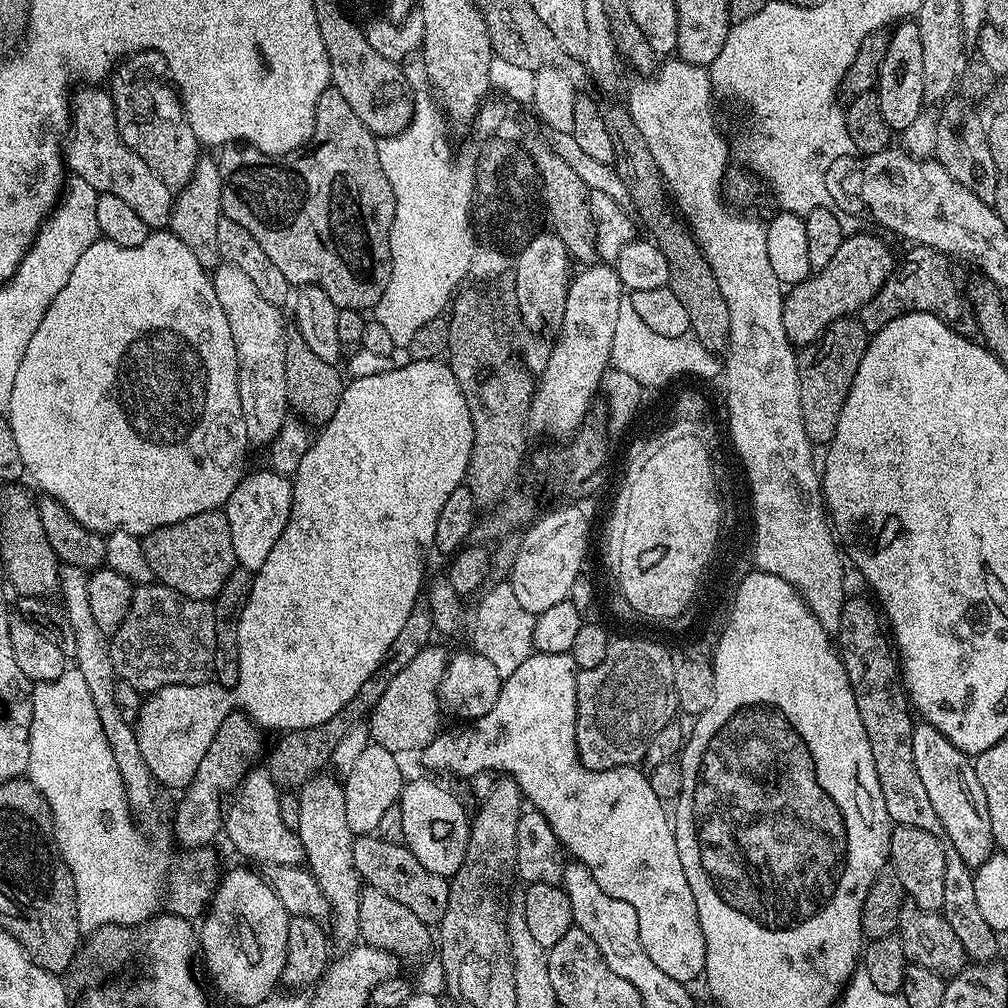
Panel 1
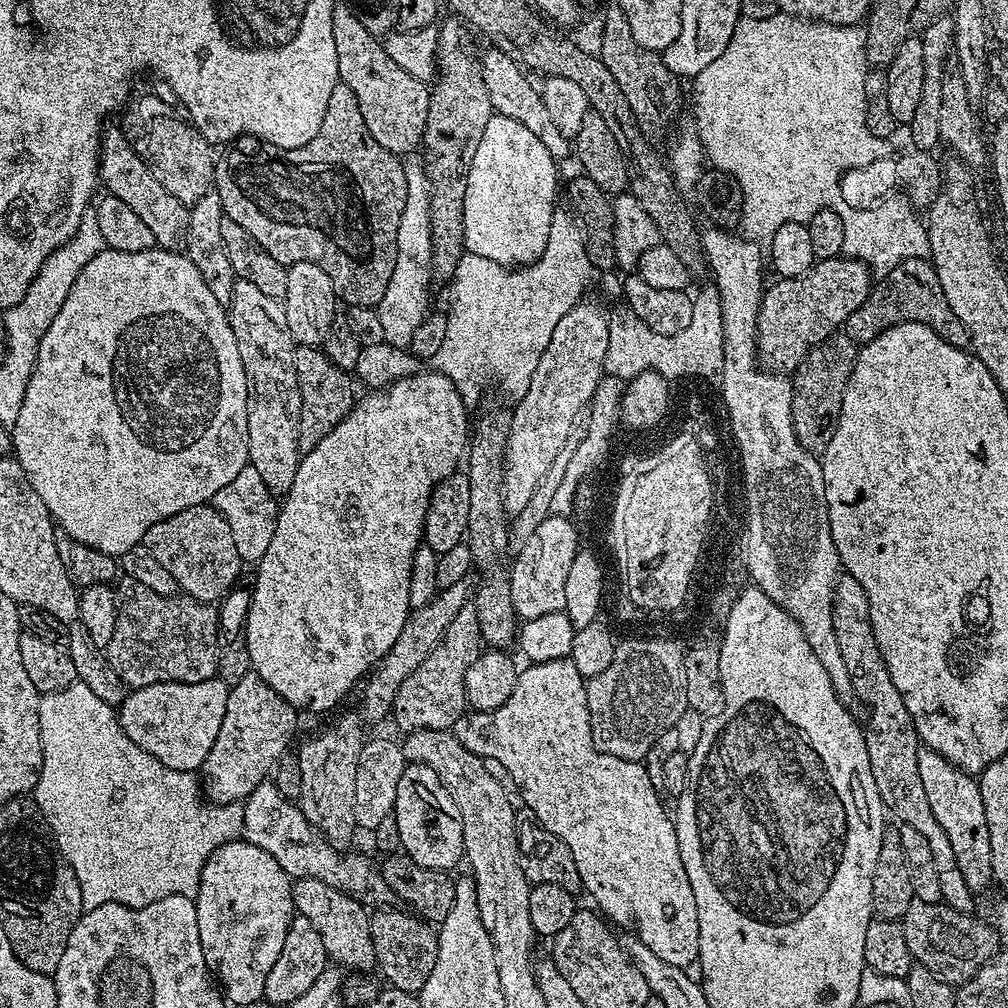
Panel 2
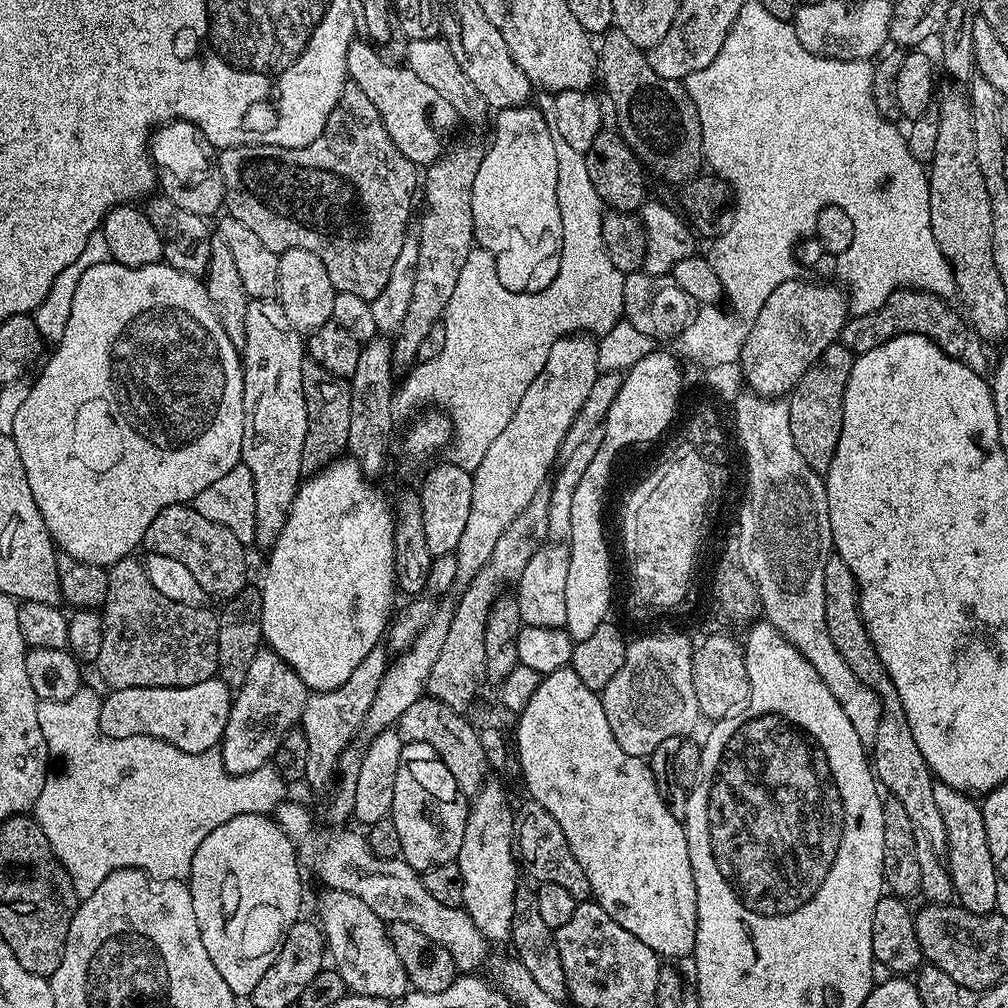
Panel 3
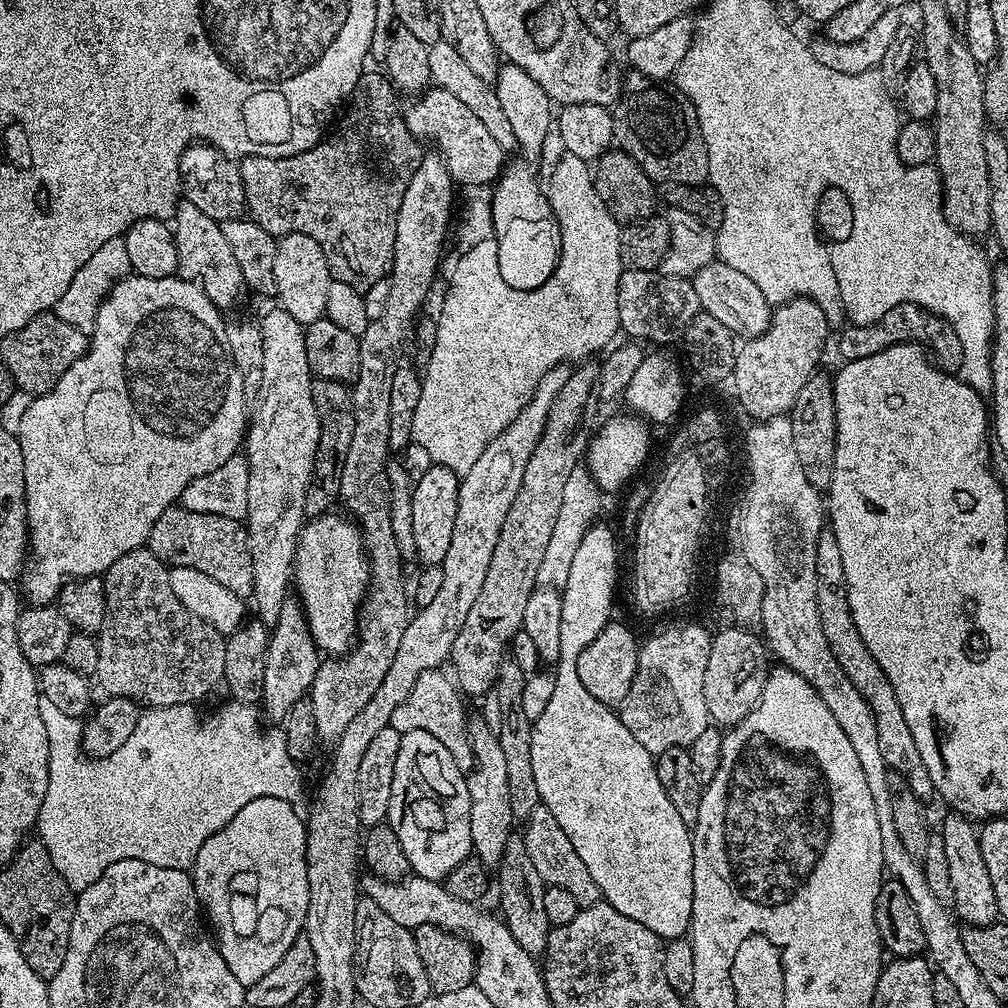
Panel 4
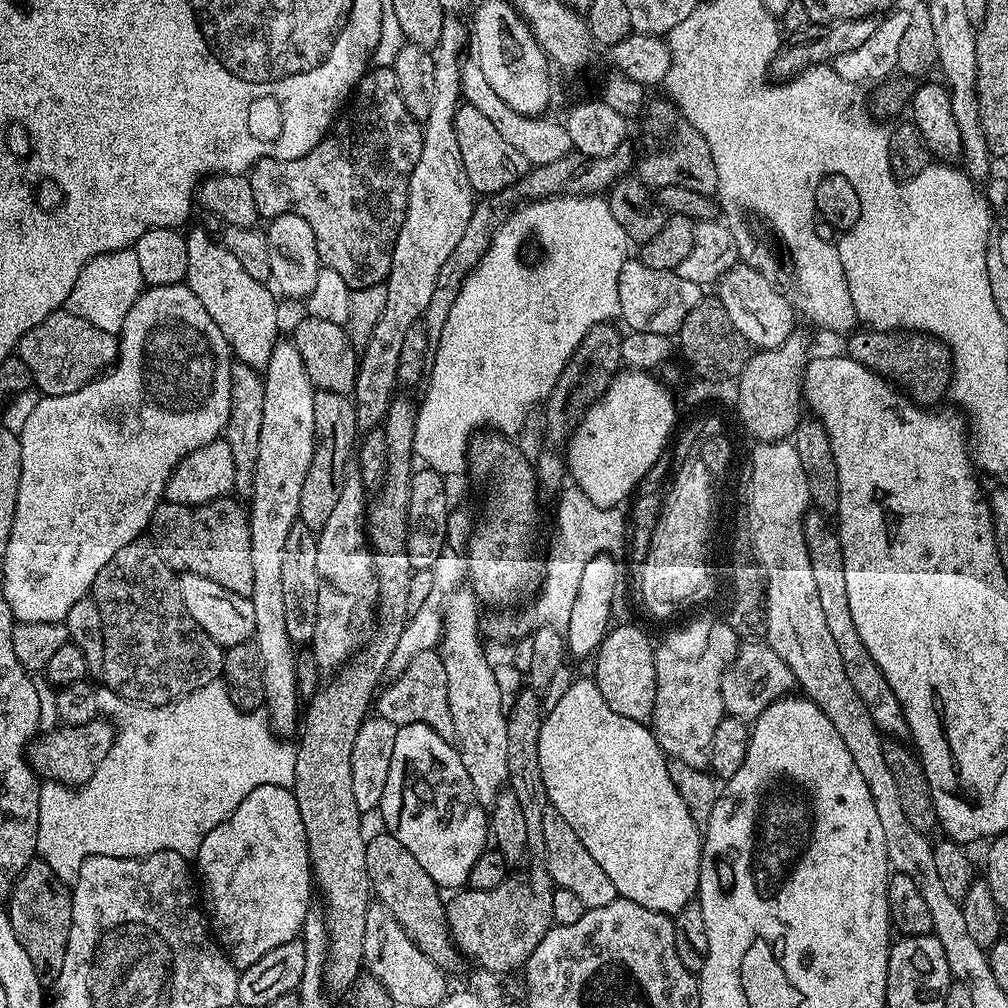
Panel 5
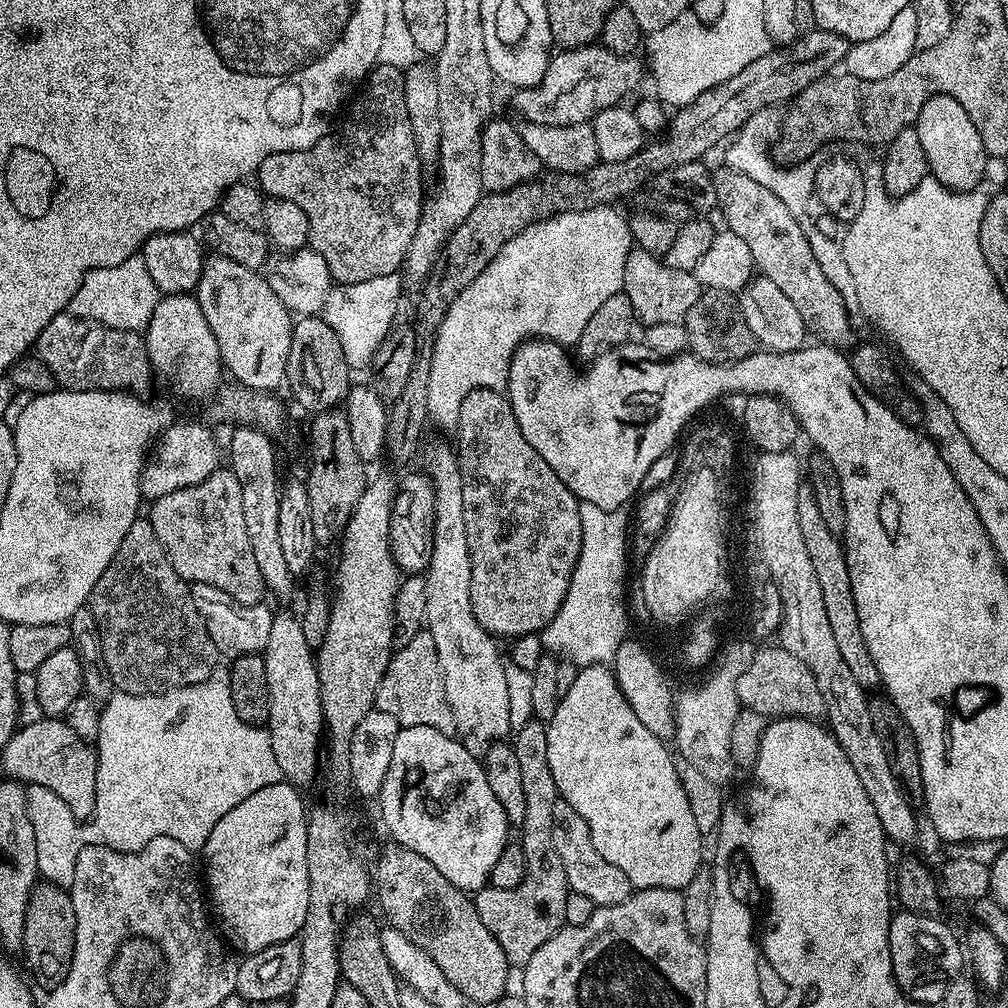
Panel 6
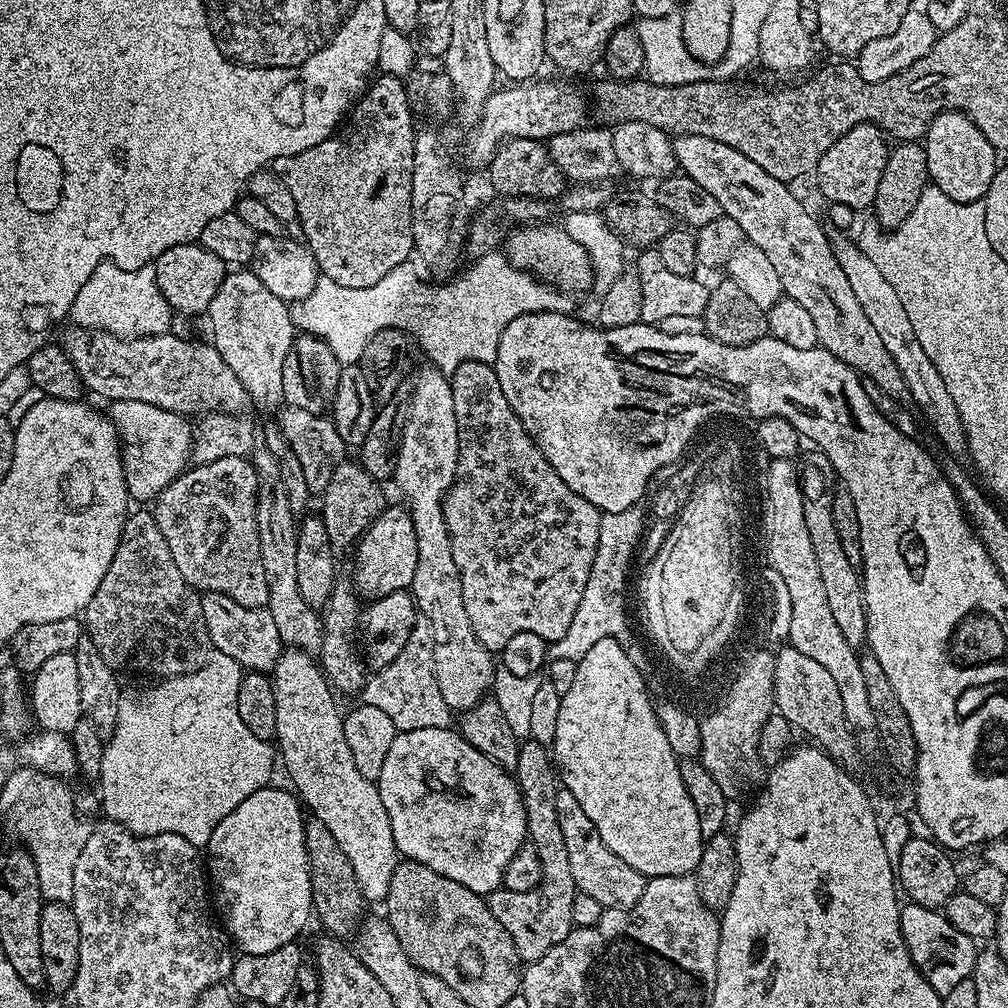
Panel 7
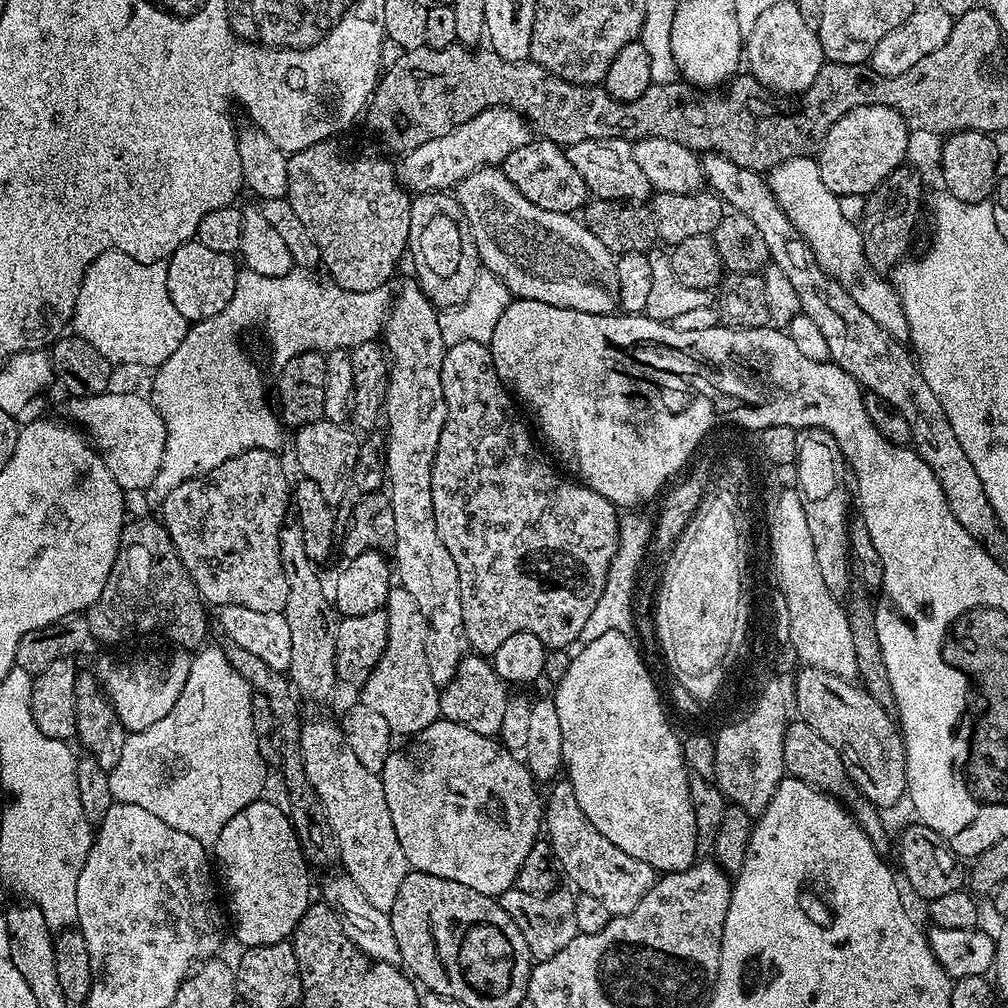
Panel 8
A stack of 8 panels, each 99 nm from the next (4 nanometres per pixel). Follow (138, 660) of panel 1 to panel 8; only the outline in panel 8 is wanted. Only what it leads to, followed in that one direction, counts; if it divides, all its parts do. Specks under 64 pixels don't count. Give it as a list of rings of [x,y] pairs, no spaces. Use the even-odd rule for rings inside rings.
[[[129,519],[120,529],[119,547],[116,549],[116,557],[110,566],[108,577],[104,579],[102,594],[98,594],[96,601],[86,609],[89,637],[93,641],[96,639],[100,644],[120,644],[123,640],[134,639],[135,636],[161,636],[173,644],[173,649],[199,649],[205,643],[205,605],[196,595],[196,587],[192,585],[191,578],[172,549],[168,533],[155,519],[153,520]]]

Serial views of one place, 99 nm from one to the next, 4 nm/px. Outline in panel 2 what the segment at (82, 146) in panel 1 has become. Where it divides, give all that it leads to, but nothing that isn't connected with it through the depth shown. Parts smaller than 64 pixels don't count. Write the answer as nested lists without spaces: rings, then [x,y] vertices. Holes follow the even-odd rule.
[[[105,127],[102,133],[98,180],[103,187],[104,184],[108,187],[105,188],[107,195],[122,198],[126,206],[131,206],[138,213],[138,218],[142,218],[142,222],[154,233],[156,247],[165,248],[167,252],[179,252],[183,249],[186,230],[190,226],[189,205],[174,198],[174,194],[170,194],[170,190],[166,190],[166,186],[162,186],[162,182],[158,182],[154,174],[150,174],[146,162],[142,162],[133,148],[131,139],[119,127]]]

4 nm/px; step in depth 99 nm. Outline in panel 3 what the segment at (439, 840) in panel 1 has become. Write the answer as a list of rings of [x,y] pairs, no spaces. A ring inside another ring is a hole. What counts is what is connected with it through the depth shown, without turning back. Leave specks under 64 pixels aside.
[[[424,742],[405,744],[398,778],[394,778],[390,818],[398,826],[400,856],[415,872],[423,874],[429,868],[455,861],[468,825],[469,807],[469,797],[462,794],[458,782],[454,782],[454,774],[446,770],[446,762],[440,760],[434,746],[426,746]]]

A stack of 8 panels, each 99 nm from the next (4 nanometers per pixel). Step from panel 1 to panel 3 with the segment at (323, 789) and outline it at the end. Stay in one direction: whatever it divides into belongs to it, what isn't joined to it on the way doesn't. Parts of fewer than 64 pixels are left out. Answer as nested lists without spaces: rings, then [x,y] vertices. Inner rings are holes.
[[[377,646],[370,654],[366,654],[366,658],[362,658],[358,670],[354,670],[354,674],[350,674],[350,678],[346,678],[342,686],[329,692],[312,692],[309,695],[299,727],[304,728],[304,776],[308,779],[310,787],[326,787],[327,789],[337,779],[342,754],[348,749],[349,744],[357,739],[356,736],[363,729],[364,719],[370,710],[370,702],[374,702],[374,694],[378,694],[378,686],[390,665],[390,656],[388,658],[387,655],[389,656],[389,653],[383,647]]]

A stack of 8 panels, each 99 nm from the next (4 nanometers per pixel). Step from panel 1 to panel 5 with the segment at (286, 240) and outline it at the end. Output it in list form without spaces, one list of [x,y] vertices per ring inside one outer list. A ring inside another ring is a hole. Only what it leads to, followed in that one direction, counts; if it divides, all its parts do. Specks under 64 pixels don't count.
[[[369,67],[356,83],[347,108],[314,150],[302,154],[302,158],[259,160],[247,173],[247,178],[250,190],[254,190],[254,202],[261,217],[271,218],[289,212],[306,218],[310,222],[310,230],[314,230],[321,265],[338,270],[338,274],[342,274],[342,282],[355,290],[372,288],[387,281],[394,242],[408,205],[410,174],[422,154],[424,133],[402,102],[393,67]]]

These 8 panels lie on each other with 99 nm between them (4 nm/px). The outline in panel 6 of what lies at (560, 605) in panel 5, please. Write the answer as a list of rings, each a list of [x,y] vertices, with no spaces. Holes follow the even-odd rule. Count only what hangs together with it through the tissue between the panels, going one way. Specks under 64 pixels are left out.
[[[580,502],[580,554],[572,571],[571,586],[558,614],[539,633],[545,653],[568,660],[577,668],[611,659],[629,633],[622,596],[632,518],[628,511],[627,507],[606,511],[593,503]]]

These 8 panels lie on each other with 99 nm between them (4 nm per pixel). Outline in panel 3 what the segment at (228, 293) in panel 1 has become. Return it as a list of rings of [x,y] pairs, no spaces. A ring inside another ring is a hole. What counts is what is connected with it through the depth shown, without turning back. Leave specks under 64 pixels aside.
[[[249,299],[246,310],[246,338],[242,345],[244,370],[244,433],[240,458],[250,474],[254,474],[254,510],[256,511],[256,544],[271,549],[278,538],[296,491],[302,483],[302,442],[306,442],[308,415],[302,394],[302,362],[306,359],[306,340],[286,318],[276,300]]]

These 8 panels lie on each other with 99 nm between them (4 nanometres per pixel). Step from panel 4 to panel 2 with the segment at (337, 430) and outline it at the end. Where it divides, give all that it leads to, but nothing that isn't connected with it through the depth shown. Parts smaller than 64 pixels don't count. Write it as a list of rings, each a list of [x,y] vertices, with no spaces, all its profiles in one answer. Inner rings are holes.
[[[297,347],[294,366],[298,374],[298,390],[302,398],[298,418],[298,446],[301,453],[305,453],[314,450],[314,446],[318,446],[318,442],[322,442],[322,438],[326,438],[326,434],[330,434],[330,430],[334,430],[334,426],[338,426],[338,422],[346,418],[354,403],[353,377],[338,366],[334,366],[334,362],[330,362],[330,358],[324,353],[323,347]]]

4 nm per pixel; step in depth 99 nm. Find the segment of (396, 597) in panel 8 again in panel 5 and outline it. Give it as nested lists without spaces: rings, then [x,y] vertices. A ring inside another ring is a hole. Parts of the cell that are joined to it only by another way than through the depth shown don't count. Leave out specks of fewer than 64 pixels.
[[[439,651],[420,652],[392,681],[394,682],[388,689],[385,687],[379,693],[379,716],[394,722],[397,726],[402,724],[425,724],[433,728],[444,740],[455,741],[454,722],[450,718],[450,710],[448,709],[446,666],[442,662]]]

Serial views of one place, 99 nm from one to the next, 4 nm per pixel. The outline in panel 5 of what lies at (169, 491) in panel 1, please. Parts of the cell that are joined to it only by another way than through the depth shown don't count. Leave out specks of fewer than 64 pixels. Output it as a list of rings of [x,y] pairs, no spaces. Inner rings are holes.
[[[187,283],[170,286],[148,286],[134,302],[130,314],[124,319],[124,327],[119,333],[119,359],[107,374],[101,374],[89,381],[76,393],[62,394],[61,397],[44,396],[34,406],[26,426],[18,433],[22,450],[22,470],[18,486],[18,502],[14,522],[10,530],[10,538],[6,546],[6,554],[2,557],[4,564],[4,588],[2,594],[10,606],[13,617],[19,622],[62,622],[74,606],[74,602],[85,599],[92,591],[94,578],[98,578],[98,570],[122,550],[130,542],[141,539],[142,534],[149,531],[154,510],[164,500],[164,483],[170,474],[180,465],[183,456],[188,456],[201,444],[217,439],[227,429],[230,418],[230,370],[234,363],[232,348],[226,342],[222,330],[206,314],[206,306],[198,302],[198,298],[188,288]]]

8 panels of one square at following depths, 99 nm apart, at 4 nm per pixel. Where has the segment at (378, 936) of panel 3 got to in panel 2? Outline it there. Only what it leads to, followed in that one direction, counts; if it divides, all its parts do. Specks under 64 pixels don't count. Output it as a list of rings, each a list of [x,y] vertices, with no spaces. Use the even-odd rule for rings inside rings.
[[[306,878],[293,883],[292,906],[299,915],[310,918],[314,930],[322,934],[322,946],[326,946],[329,961],[345,969],[348,967],[348,970],[368,970],[371,969],[368,967],[376,964],[374,942],[370,934],[370,912],[359,900],[355,900],[341,888],[326,886],[326,882]]]

